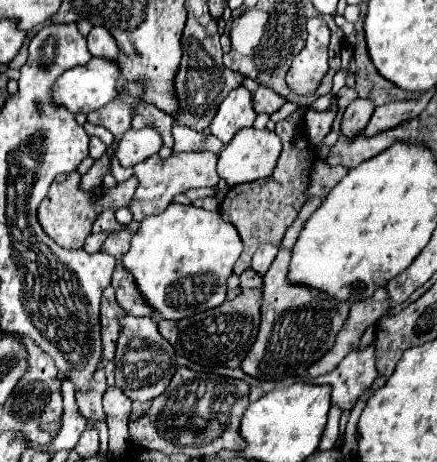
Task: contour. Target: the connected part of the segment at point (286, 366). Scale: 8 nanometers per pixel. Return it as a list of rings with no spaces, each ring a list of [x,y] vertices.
[[[280,249],[274,263],[262,277],[262,305],[260,305],[260,329],[254,345],[240,363],[240,369],[256,377],[258,381],[280,381],[286,377],[306,375],[306,369],[318,361],[334,343],[334,335],[342,329],[350,307],[318,295],[318,291],[306,291],[306,287],[290,287],[286,283],[286,267],[290,263],[290,251]]]

